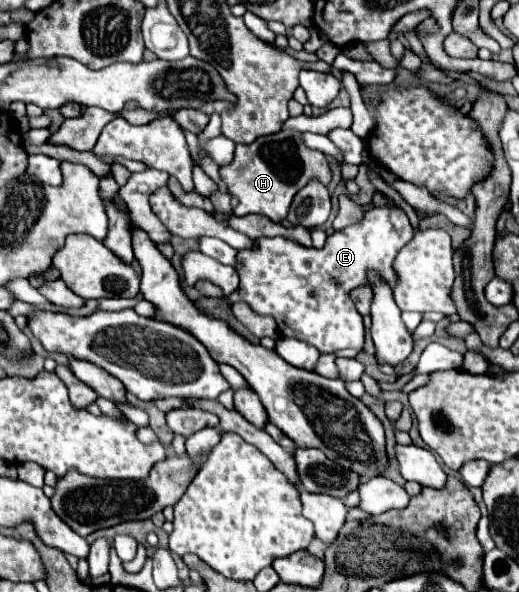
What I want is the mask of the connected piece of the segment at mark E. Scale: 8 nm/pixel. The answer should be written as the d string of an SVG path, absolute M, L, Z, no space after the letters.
M371 208L361 224L343 228L339 232L333 232L327 236L327 242L323 248L303 248L301 244L293 244L295 240L283 240L279 236L263 236L263 240L255 240L255 248L251 252L237 252L239 268L239 288L223 298L199 298L193 300L193 304L205 314L215 320L227 322L227 316L231 312L231 306L235 302L245 302L251 306L253 312L271 316L277 322L279 336L287 338L297 338L303 340L311 346L315 346L319 352L335 352L343 348L353 348L357 352L363 350L363 340L365 340L365 328L363 328L363 318L359 316L355 304L349 298L349 292L359 286L369 286L369 272L377 272L381 280L385 280L391 288L395 286L395 270L391 268L395 256L399 254L399 248L411 240L413 228L409 224L407 214L401 208Z

